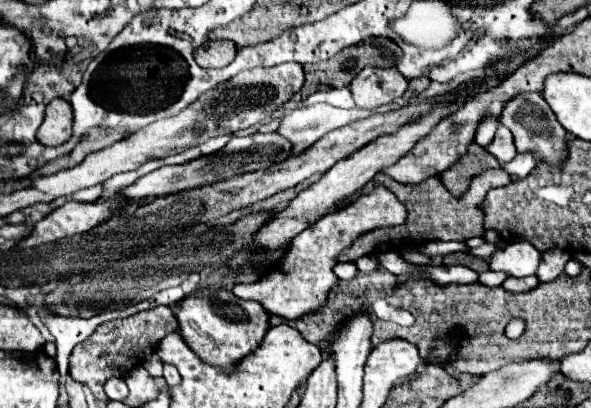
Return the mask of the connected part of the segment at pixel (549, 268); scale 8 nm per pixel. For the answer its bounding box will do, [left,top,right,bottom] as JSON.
[536,249,570,281]

